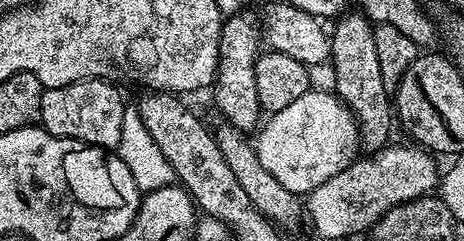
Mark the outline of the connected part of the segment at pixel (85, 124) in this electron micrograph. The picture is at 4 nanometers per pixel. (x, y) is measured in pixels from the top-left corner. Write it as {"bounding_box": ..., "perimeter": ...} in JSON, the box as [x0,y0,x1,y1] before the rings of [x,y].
{"bounding_box":[38,79,128,151],"perimeter":[[[92,79],[69,83],[65,87],[44,89],[41,95],[41,115],[38,124],[55,137],[67,137],[72,143],[100,145],[108,151],[118,150],[121,143],[121,123],[128,106],[119,89],[107,79]]]}

